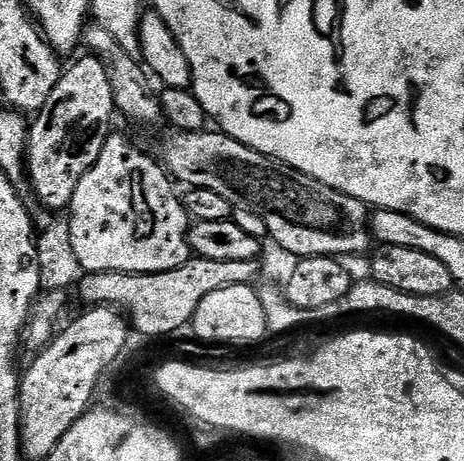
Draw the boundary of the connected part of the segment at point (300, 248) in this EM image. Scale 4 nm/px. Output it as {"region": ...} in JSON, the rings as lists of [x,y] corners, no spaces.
{"region":[[[204,129],[178,130],[169,132],[166,136],[165,143],[161,146],[161,154],[159,153],[159,161],[178,183],[186,182],[184,185],[189,188],[211,188],[211,192],[219,192],[219,196],[223,196],[223,200],[227,200],[235,208],[254,213],[266,224],[268,237],[278,241],[298,260],[361,254],[371,246],[371,210],[365,203],[355,200],[355,196],[347,196],[335,188],[324,186],[319,180],[285,166],[275,158],[268,158],[258,150],[252,150],[250,146],[243,145],[224,132],[205,133]]]}

